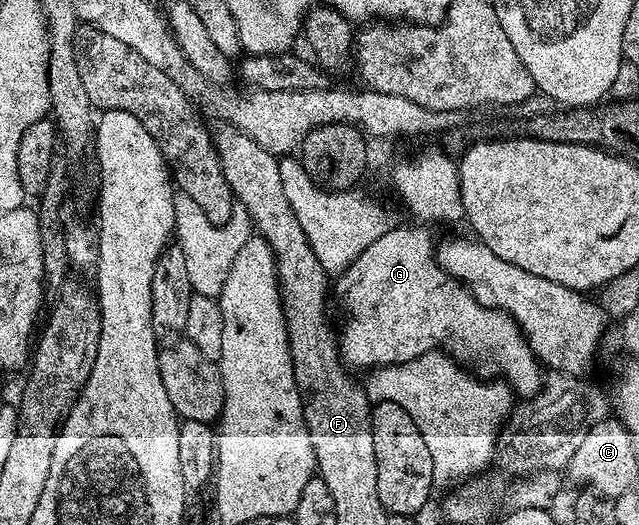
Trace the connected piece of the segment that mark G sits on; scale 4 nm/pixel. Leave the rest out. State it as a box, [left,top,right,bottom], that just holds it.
[334,226,545,397]

